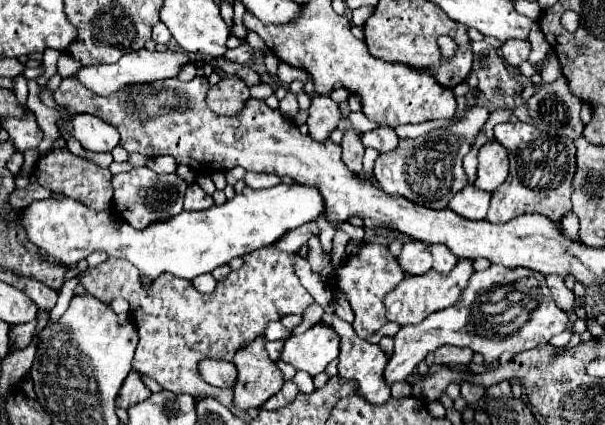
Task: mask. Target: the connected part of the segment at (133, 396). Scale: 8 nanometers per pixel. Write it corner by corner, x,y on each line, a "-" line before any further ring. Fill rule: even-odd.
129,372
129,376
125,378
125,384
121,386
121,390
119,390
119,394
117,394
117,400
115,400
115,404
119,406
119,408
129,408
129,406
133,406
133,404
137,404
137,402
143,402
145,398
149,398
151,396
151,390
143,384
143,380
141,380
141,376
137,374
137,372

